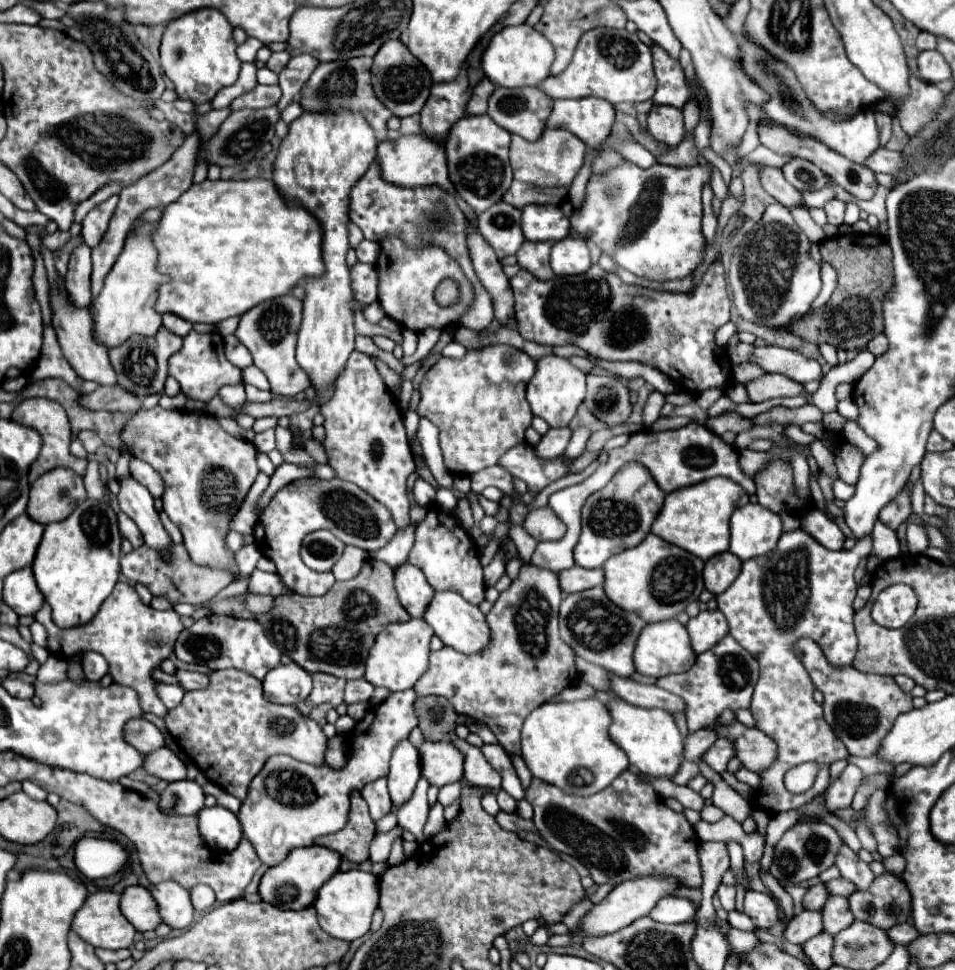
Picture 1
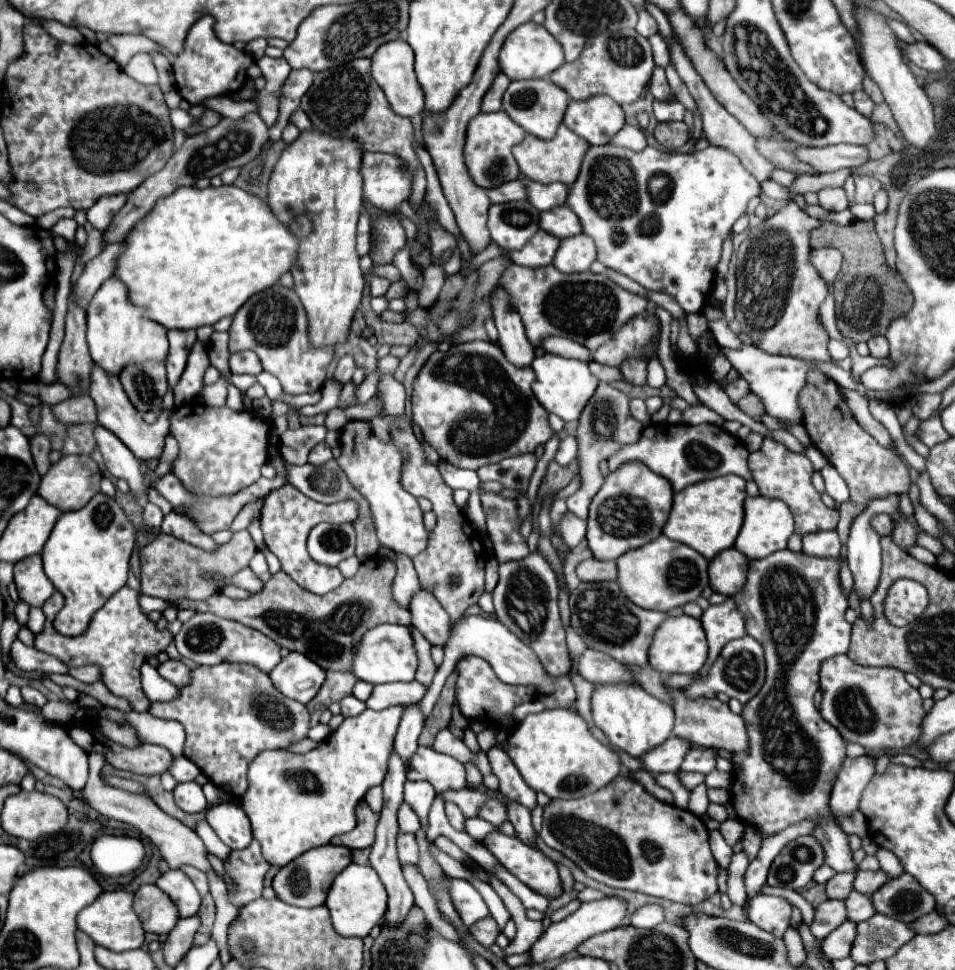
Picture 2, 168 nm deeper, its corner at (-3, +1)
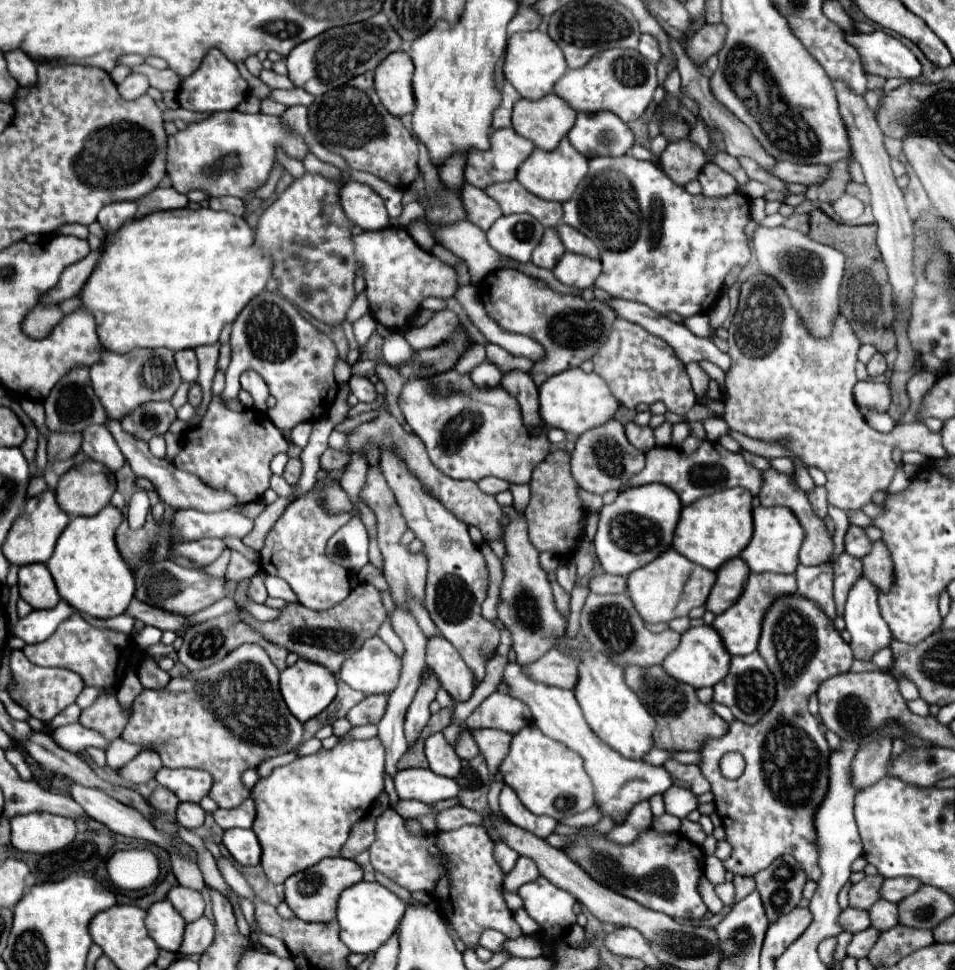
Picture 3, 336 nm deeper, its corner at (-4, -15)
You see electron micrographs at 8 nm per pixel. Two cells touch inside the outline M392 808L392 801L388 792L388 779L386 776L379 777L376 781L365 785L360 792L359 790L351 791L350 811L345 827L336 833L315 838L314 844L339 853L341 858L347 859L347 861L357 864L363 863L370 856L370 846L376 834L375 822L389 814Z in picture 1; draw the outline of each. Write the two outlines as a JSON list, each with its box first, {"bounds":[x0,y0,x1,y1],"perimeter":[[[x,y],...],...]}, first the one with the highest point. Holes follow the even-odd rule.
[{"bounds":[360,776,393,821],"perimeter":[[[386,776],[379,777],[376,781],[365,785],[360,792],[368,804],[368,809],[373,821],[379,821],[379,819],[389,814],[393,808],[388,792],[388,779],[386,779]]]},{"bounds":[314,791,376,863],"perimeter":[[[351,791],[350,811],[345,827],[336,833],[315,838],[314,844],[339,853],[347,861],[363,863],[370,856],[370,846],[376,834],[375,822],[361,792]]]}]

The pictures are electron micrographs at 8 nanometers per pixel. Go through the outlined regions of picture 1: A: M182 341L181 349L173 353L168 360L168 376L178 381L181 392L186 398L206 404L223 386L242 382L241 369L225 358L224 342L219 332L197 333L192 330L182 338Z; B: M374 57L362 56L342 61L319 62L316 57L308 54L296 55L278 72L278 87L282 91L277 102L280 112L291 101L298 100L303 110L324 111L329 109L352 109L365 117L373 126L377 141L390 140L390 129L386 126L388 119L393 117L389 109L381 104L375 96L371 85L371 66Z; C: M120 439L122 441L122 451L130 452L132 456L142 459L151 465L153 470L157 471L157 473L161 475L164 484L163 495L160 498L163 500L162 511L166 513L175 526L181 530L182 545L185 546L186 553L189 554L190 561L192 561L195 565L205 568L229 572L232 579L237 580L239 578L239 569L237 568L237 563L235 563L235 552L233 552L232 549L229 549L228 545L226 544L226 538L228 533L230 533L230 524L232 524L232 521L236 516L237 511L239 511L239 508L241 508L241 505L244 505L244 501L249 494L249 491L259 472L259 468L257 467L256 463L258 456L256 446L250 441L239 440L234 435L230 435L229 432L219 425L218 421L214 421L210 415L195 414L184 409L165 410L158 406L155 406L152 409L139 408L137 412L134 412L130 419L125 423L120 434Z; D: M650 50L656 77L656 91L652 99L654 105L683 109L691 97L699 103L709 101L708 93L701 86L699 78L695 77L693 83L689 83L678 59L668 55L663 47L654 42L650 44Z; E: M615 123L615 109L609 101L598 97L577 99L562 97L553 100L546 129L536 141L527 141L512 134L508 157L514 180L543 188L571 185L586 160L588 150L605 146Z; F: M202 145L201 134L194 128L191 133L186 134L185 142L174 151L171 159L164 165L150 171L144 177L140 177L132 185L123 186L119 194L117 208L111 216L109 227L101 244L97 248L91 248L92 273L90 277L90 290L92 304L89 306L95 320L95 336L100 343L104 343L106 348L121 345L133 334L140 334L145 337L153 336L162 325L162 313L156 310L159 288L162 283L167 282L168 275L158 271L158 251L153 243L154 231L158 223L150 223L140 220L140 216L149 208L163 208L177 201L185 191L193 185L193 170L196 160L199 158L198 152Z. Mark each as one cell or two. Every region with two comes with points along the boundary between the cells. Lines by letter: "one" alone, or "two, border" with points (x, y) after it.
A: one
B: two, border (319, 62), (300, 88), (297, 96), (298, 99)
C: one
D: one
E: two, border (546, 128), (564, 128), (572, 132), (588, 149)
F: two, border (138, 219), (131, 224), (125, 236), (122, 249), (104, 276), (101, 290), (92, 300)

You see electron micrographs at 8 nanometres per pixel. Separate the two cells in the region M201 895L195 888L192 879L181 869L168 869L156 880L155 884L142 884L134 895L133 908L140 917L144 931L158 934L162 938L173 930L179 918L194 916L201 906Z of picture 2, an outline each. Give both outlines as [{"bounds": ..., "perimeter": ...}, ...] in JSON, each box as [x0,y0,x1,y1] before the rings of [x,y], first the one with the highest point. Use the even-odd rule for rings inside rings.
[{"bounds":[156,869,201,917],"perimeter":[[[168,869],[156,880],[156,886],[172,897],[178,907],[180,917],[194,916],[201,906],[201,895],[192,879],[181,869]]]},{"bounds":[133,884,180,938],"perimeter":[[[142,884],[134,895],[133,908],[140,917],[144,931],[158,934],[162,938],[173,930],[180,913],[172,897],[156,884]]]}]

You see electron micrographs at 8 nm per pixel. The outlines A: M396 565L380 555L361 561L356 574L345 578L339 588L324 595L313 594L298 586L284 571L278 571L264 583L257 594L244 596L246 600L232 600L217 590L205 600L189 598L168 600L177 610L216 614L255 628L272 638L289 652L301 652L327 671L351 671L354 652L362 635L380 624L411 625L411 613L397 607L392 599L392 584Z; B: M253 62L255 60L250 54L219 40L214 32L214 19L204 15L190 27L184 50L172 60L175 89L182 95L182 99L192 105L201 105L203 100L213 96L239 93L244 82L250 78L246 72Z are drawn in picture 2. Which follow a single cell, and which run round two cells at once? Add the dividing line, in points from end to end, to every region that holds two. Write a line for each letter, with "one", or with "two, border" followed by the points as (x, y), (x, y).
A: one
B: one

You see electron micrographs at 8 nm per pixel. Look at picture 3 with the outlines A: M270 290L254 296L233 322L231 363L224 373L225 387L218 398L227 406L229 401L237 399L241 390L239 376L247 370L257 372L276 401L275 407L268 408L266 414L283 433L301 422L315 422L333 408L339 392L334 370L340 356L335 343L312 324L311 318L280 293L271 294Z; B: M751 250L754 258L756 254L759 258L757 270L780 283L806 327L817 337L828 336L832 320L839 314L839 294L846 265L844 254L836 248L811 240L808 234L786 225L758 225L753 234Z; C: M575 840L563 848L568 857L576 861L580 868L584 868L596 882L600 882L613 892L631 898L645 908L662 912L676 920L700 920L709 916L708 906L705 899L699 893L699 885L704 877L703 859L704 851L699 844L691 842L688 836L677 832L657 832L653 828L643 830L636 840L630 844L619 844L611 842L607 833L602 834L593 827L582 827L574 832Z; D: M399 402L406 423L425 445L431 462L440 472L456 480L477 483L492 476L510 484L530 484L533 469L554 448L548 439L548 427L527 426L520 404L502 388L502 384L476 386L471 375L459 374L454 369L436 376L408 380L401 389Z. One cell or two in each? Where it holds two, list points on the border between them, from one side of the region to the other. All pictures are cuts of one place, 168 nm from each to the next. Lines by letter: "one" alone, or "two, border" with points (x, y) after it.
A: one
B: one
C: one
D: one

